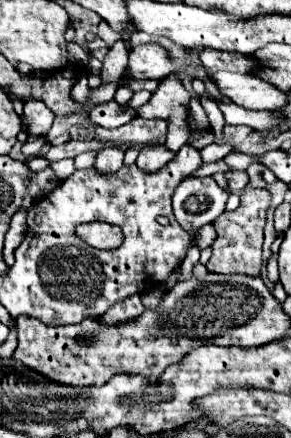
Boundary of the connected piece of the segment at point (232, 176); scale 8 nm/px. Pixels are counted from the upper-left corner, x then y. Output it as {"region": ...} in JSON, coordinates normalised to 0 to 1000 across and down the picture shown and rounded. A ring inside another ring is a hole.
{"region":[[[780,390],[773,404],[780,404],[780,418],[787,418],[787,432],[780,432],[787,441],[821,441],[821,436],[835,436],[835,432],[849,427],[849,418],[856,418],[849,390]]]}

